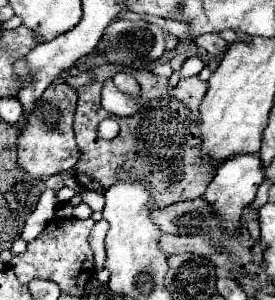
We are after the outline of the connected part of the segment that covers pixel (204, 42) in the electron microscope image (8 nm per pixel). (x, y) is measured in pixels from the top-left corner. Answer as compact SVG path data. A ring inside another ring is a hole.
M205 34L205 36L197 38L197 46L205 48L209 56L219 56L219 54L227 52L227 48L229 48L229 44L219 34Z

